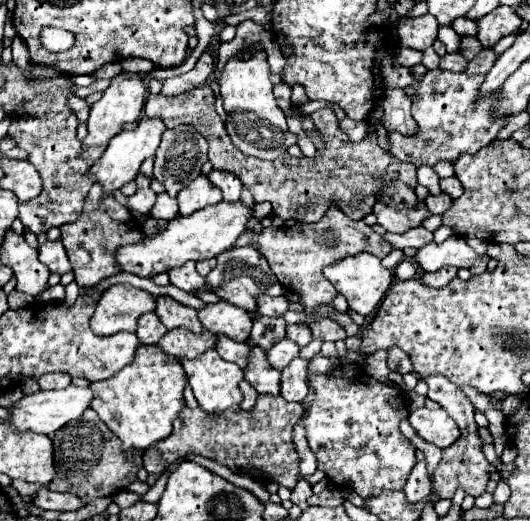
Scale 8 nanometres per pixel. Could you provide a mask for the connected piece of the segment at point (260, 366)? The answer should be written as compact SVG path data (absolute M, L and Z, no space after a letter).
M252 346L248 354L248 364L244 368L244 378L260 392L260 394L278 394L280 372L270 368L266 362L266 354L262 348Z

